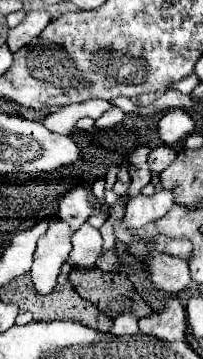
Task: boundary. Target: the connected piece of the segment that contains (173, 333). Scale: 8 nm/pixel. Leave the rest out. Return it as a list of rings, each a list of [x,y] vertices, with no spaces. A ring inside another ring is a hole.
[[[171,299],[161,313],[139,319],[139,329],[163,341],[185,341],[185,309],[177,299]]]

